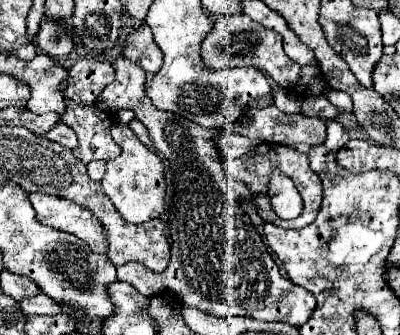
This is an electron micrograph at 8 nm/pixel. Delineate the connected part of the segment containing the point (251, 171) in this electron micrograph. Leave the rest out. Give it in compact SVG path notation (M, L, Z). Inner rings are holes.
M263 143L259 145L253 153L249 155L243 155L239 159L231 159L231 161L225 161L225 169L227 169L227 175L235 181L241 181L247 185L247 189L251 193L255 193L255 205L257 205L257 213L259 217L265 221L265 223L273 223L273 225L279 225L279 227L305 227L309 223L313 223L313 219L317 217L317 211L319 211L319 205L321 205L321 195L323 195L323 187L321 187L321 179L311 171L309 167L309 159L307 155L295 151L293 147L281 147L281 145L269 145L269 143ZM279 167L285 175L289 175L293 179L293 183L297 185L297 191L303 199L303 211L297 219L293 221L283 221L279 219L277 215L273 215L271 207L269 207L269 199L267 199L267 185L269 185L269 175L273 173L273 169Z

